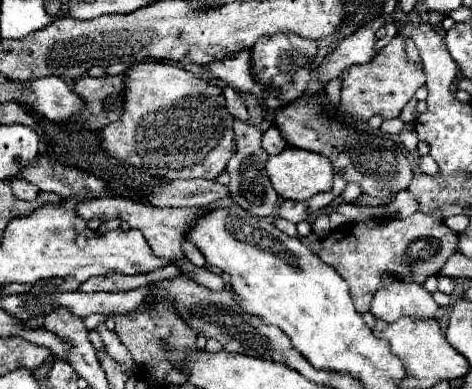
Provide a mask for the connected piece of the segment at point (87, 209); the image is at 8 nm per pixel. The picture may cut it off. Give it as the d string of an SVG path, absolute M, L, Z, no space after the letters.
M99 197L99 199L79 201L75 205L75 211L85 221L91 221L91 219L99 219L99 221L123 219L123 221L127 221L133 229L139 229L145 235L145 239L151 245L151 249L155 251L155 255L159 255L167 261L185 257L181 251L181 243L183 243L187 225L191 225L191 221L195 221L195 217L199 217L199 213L203 213L203 209L159 209L159 207L135 203L131 199L123 199L123 197Z

